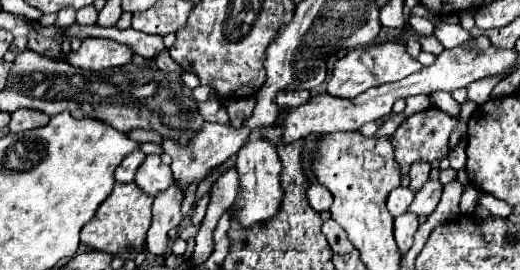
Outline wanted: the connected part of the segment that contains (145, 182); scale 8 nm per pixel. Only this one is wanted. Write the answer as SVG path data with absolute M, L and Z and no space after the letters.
M147 156L143 166L135 174L135 184L147 194L147 196L157 196L165 192L173 182L171 168L161 162L159 156Z

